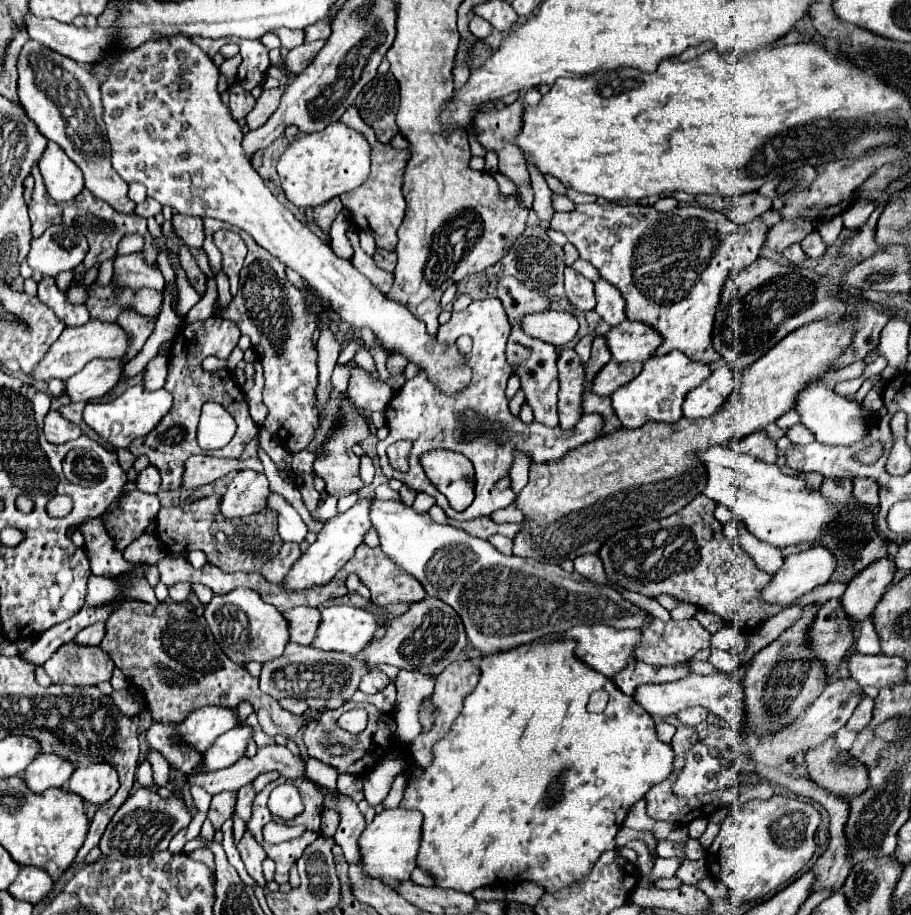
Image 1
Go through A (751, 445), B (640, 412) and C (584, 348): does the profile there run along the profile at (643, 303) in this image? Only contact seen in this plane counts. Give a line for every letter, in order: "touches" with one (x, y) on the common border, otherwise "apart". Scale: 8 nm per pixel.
A: apart
B: touches (686, 355)
C: apart

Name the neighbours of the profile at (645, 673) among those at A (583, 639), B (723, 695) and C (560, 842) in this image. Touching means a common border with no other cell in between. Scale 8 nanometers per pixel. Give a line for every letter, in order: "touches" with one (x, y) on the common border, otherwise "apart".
A: touches (622, 668)
B: touches (659, 683)
C: touches (620, 688)

